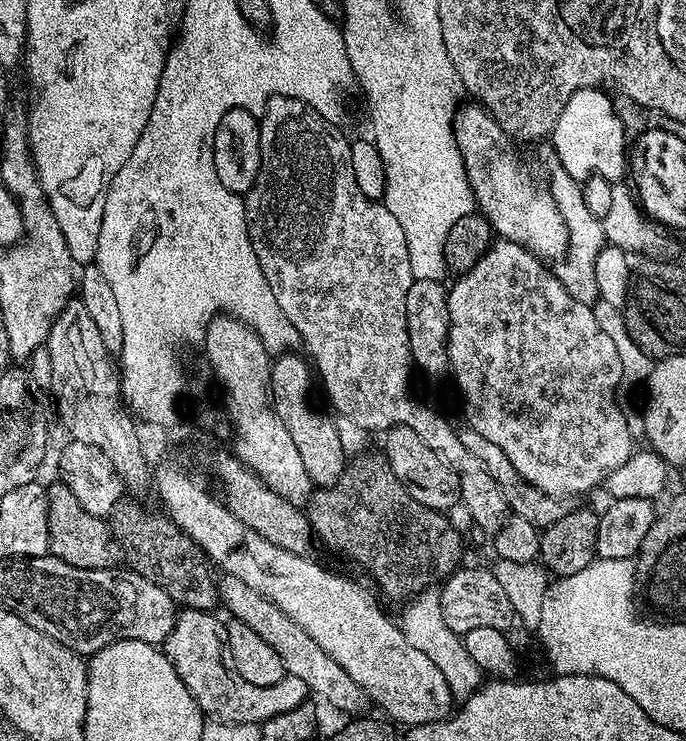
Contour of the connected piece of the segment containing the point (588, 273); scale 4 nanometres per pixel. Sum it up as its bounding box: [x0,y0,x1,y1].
[548,166,606,306]

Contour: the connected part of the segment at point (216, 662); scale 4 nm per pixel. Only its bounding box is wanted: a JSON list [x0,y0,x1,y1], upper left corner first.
[162,607,310,725]

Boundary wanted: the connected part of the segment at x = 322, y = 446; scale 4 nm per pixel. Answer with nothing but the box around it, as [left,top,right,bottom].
[270,354,346,485]

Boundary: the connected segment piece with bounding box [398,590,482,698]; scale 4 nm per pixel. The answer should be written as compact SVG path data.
M439 591L417 592L407 604L408 609L405 610L404 617L399 617L398 620L400 629L406 634L406 639L416 649L422 650L422 654L426 654L426 658L430 658L430 662L434 662L438 670L442 670L453 697L467 697L481 683L482 673L479 666L466 654L461 633L450 630L450 626L446 626L446 618L442 618Z

